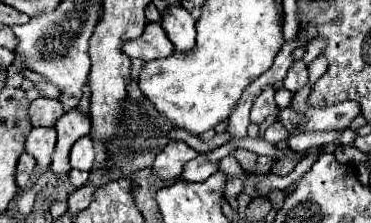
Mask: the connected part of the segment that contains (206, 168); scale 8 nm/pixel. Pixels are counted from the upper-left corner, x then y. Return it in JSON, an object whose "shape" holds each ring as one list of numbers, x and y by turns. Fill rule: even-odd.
{"shape":[[198,155,196,159,192,159,192,161,186,163,182,177,184,177,186,181,196,181,196,183,200,183,200,181,208,179,208,177,210,177,212,173,216,173,216,171,218,171,218,163,208,161,206,155]]}

